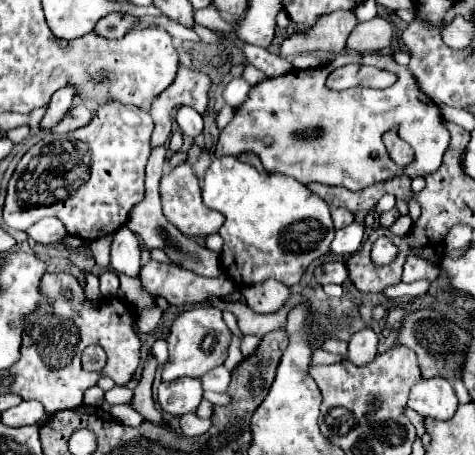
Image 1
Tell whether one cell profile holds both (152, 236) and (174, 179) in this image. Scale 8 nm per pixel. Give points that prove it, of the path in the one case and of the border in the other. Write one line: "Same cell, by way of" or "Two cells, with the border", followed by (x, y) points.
Two cells, with the border (166, 170), (159, 184), (159, 196), (163, 214), (179, 232), (193, 239)

